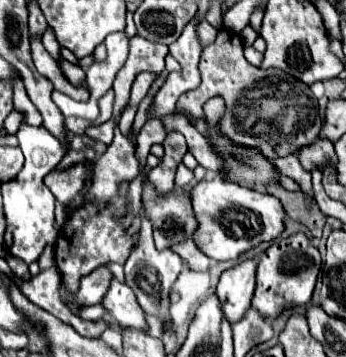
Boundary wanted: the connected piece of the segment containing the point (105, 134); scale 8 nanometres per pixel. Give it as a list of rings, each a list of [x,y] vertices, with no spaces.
[[[111,118],[110,120],[104,122],[99,127],[89,127],[86,130],[86,134],[93,138],[94,140],[99,140],[103,142],[106,146],[111,144],[114,137],[115,122]]]

